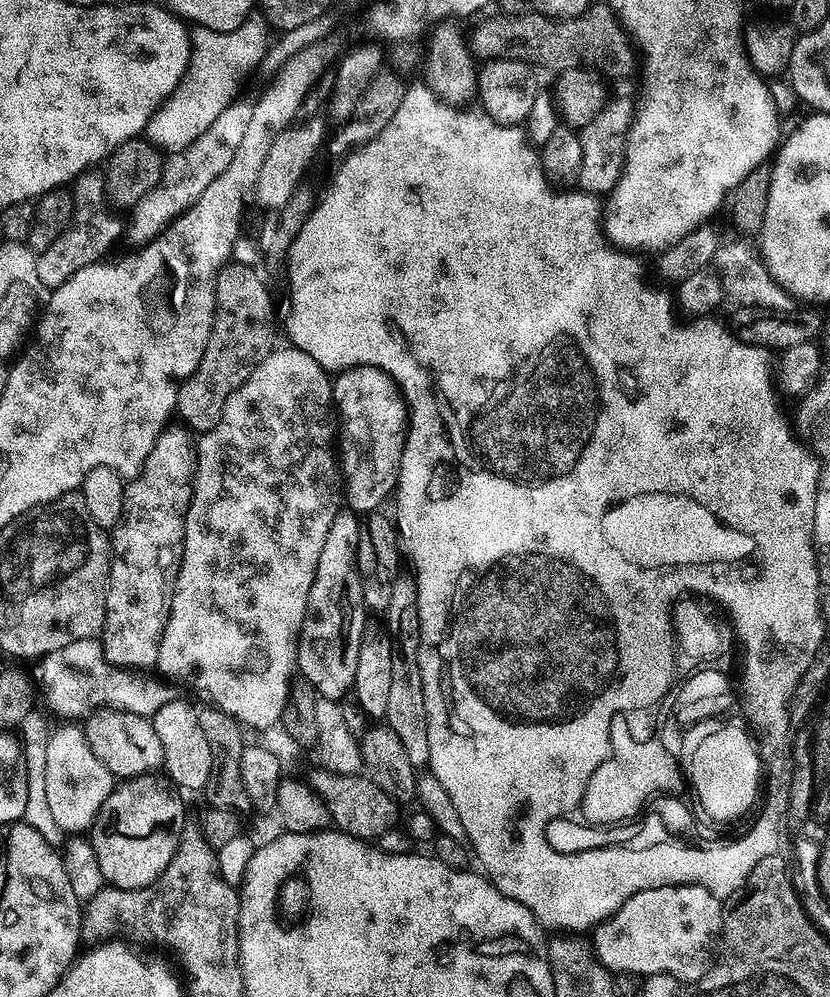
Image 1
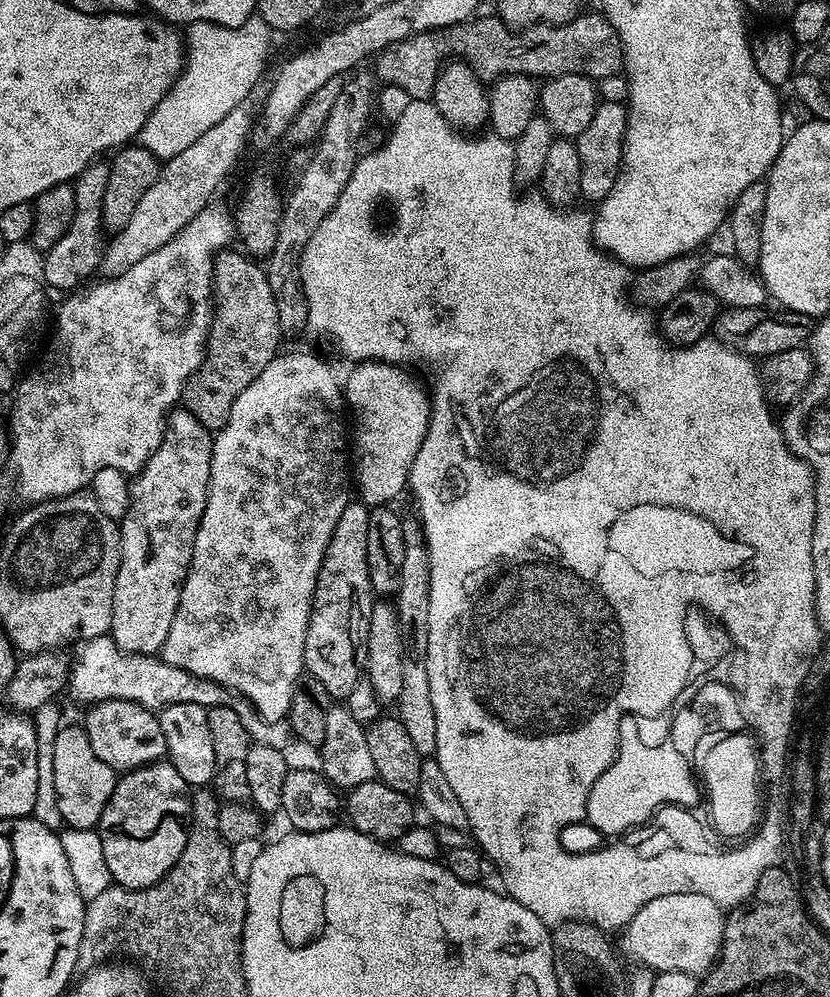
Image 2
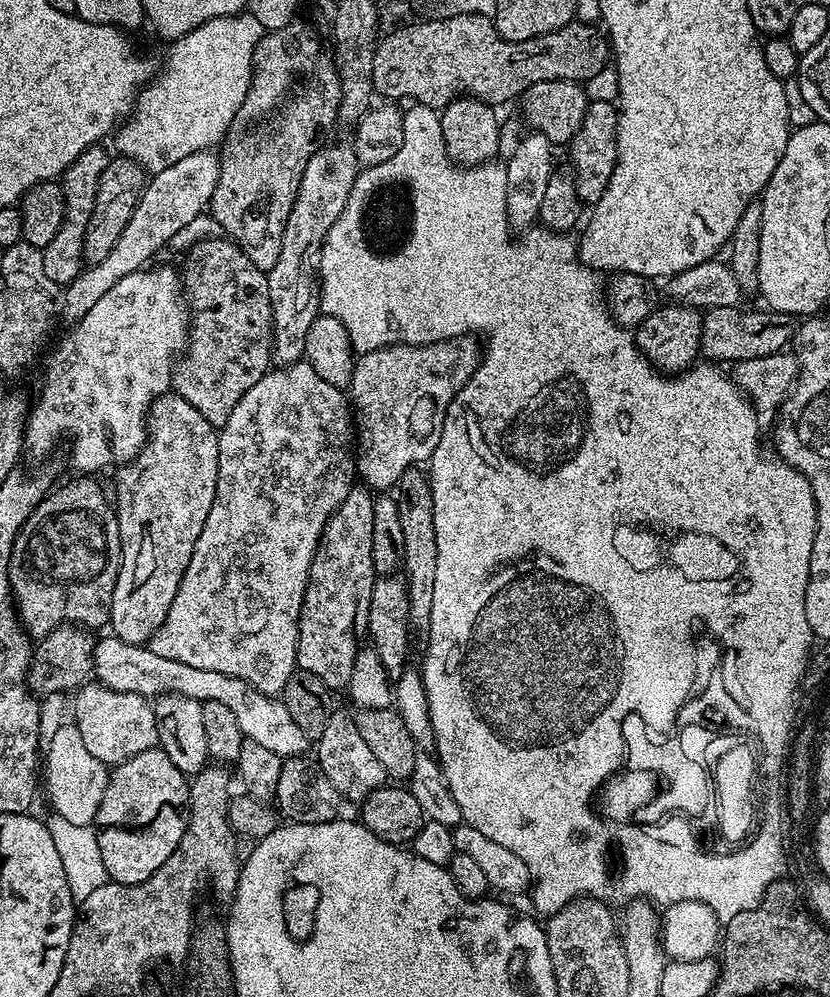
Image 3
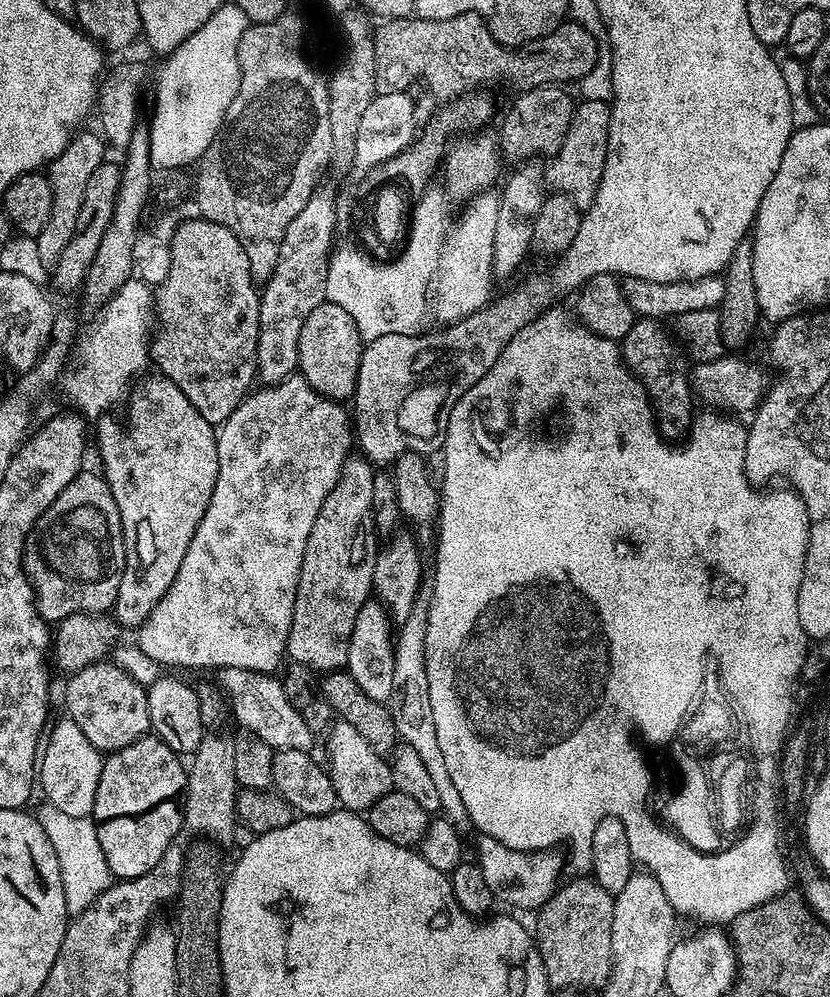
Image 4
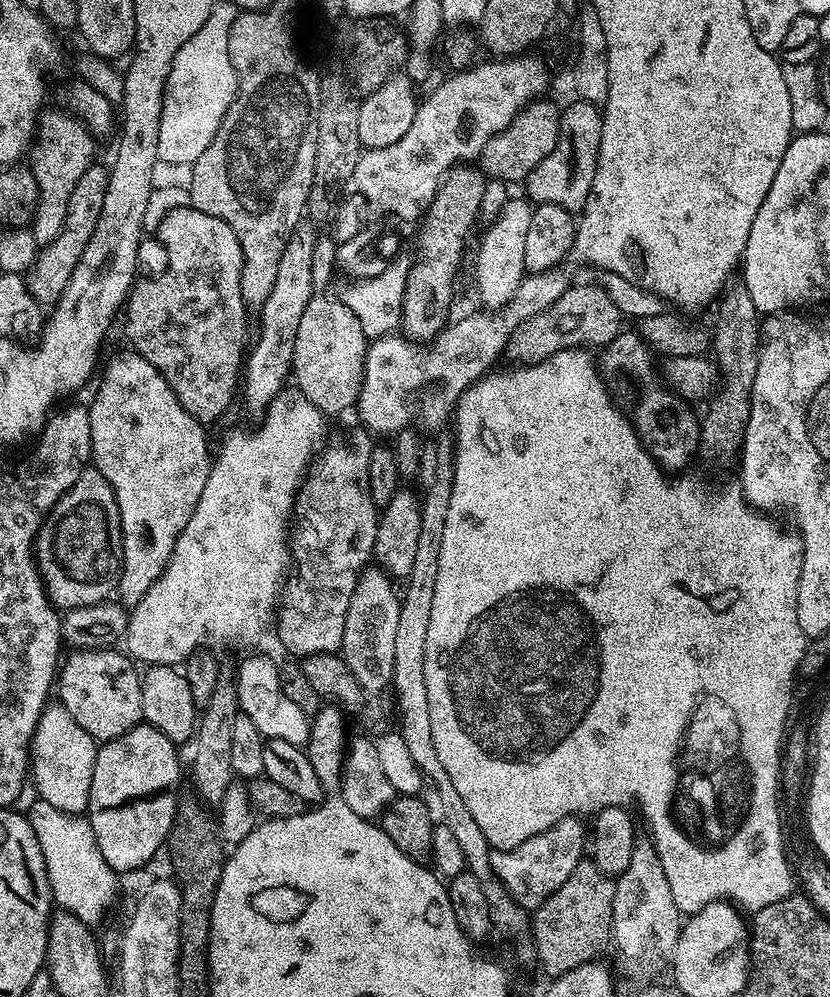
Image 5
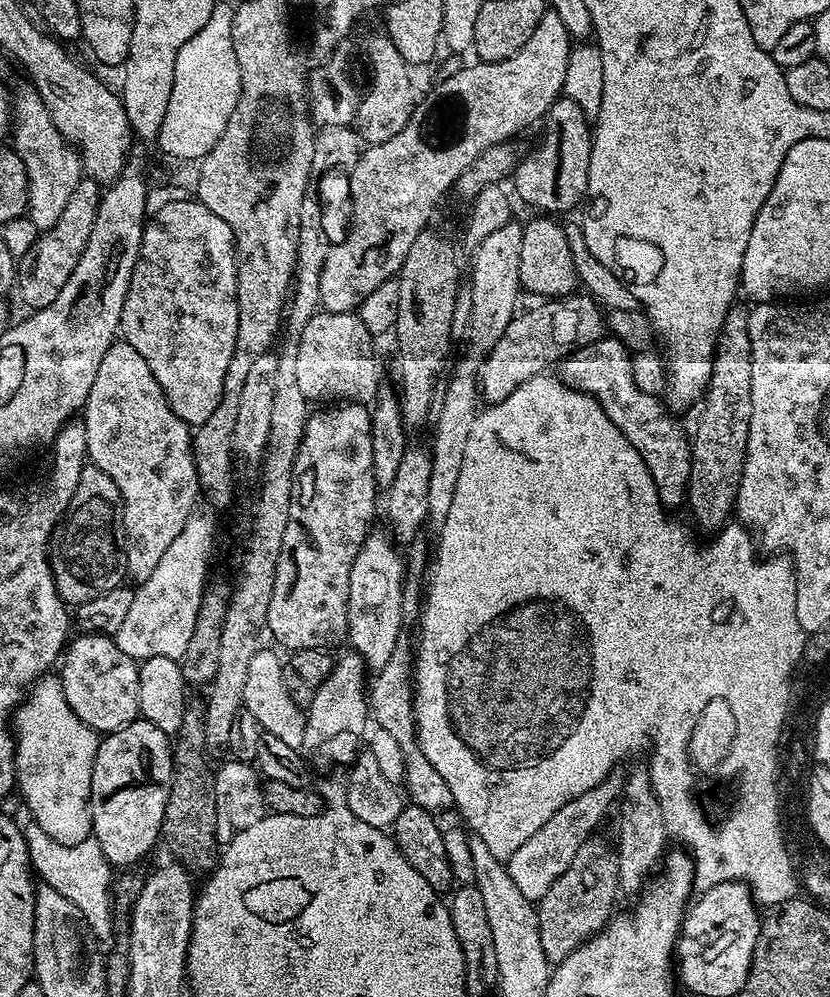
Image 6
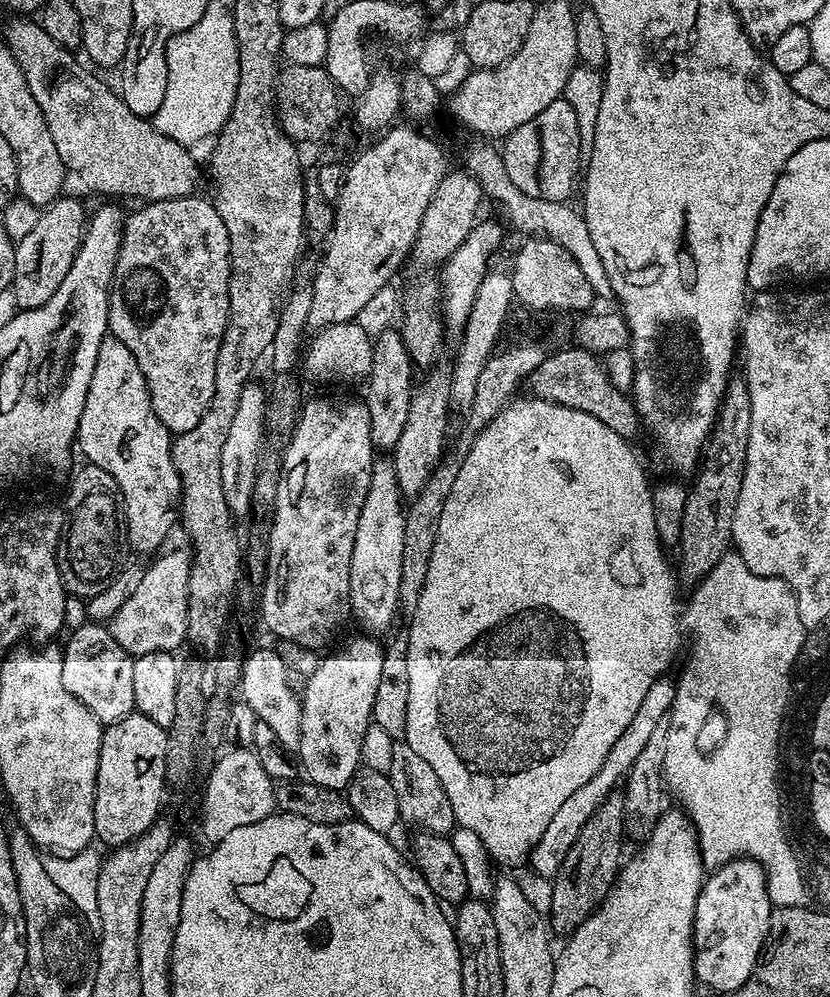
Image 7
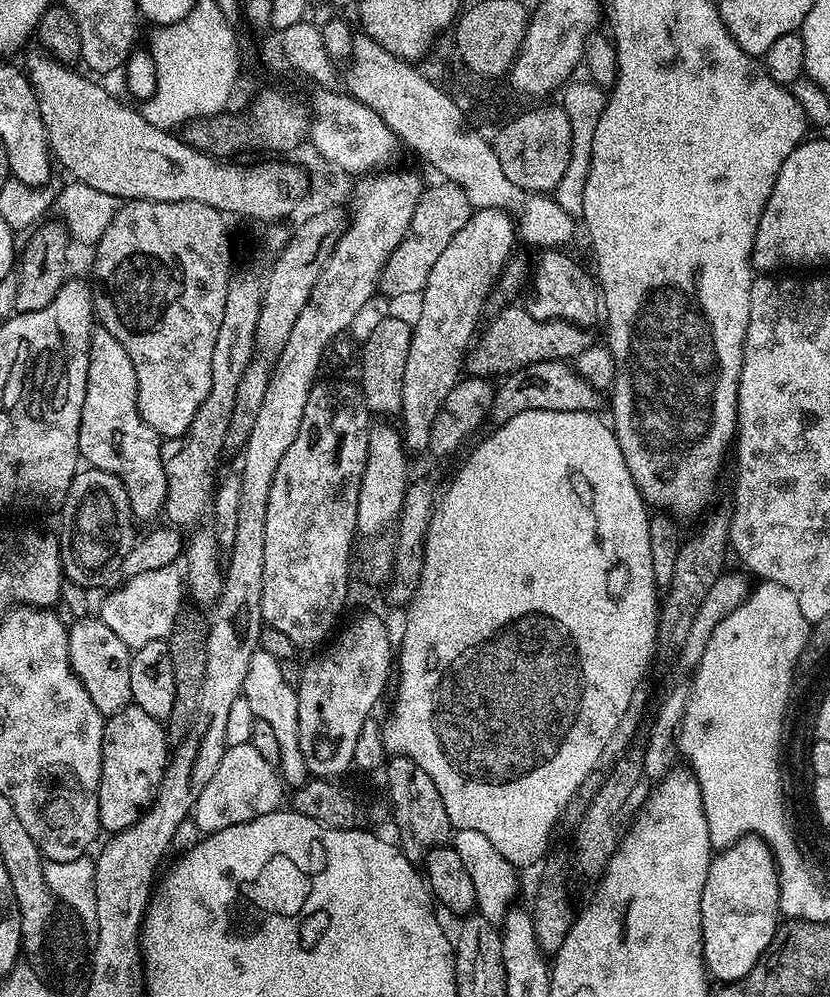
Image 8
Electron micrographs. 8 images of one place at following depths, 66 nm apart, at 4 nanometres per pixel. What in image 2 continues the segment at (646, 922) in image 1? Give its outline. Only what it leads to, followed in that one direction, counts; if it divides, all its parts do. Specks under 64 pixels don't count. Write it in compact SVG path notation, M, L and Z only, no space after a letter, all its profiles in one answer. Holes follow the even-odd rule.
M693 892L662 894L658 898L650 898L641 903L628 917L623 925L624 933L620 936L620 948L636 963L636 966L643 966L653 973L685 972L700 978L711 964L713 967L717 963L720 948L724 945L725 915L725 909L710 898L706 898L706 894Z

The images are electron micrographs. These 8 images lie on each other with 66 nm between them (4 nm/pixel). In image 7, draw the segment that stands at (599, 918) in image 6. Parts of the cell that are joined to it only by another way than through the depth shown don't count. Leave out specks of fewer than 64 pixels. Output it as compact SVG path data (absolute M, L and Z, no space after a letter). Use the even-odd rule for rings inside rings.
M613 794L605 798L594 814L587 819L585 826L579 831L578 838L574 841L574 846L570 847L570 852L566 854L565 861L556 872L552 884L552 916L550 912L550 928L553 933L564 932L570 934L578 927L582 921L591 914L592 911L606 898L606 894L612 888L612 883L616 880L622 867L622 855L620 847L626 844L624 835L624 798L623 795Z

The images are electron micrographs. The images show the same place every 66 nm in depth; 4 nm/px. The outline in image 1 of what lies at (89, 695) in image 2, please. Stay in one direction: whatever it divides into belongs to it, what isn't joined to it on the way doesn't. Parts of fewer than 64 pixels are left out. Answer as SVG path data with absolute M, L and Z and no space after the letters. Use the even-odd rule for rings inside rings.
M96 638L70 642L70 646L62 646L62 650L54 650L43 657L36 666L36 676L44 691L44 704L64 722L80 722L101 710L133 712L151 718L174 698L167 683L142 680L138 677L141 675L108 663L104 659L103 643Z

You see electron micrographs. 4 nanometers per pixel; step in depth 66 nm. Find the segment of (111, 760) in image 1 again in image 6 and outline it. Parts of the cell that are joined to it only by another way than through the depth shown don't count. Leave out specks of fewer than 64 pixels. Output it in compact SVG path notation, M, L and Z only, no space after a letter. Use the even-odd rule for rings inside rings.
M80 634L69 639L58 668L60 685L70 702L70 710L98 734L117 732L140 716L138 674L140 666L118 650L115 639L98 634Z

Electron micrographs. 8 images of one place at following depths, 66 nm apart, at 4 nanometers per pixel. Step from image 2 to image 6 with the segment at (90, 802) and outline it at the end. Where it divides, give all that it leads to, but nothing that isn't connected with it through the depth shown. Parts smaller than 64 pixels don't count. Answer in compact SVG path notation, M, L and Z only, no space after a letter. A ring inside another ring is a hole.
M45 674L27 689L26 698L16 705L14 713L14 739L16 742L16 788L18 796L28 807L31 823L42 826L50 838L63 844L77 844L89 839L92 830L92 815L88 799L92 789L94 758L101 737L66 702L66 694L60 685L59 675Z

